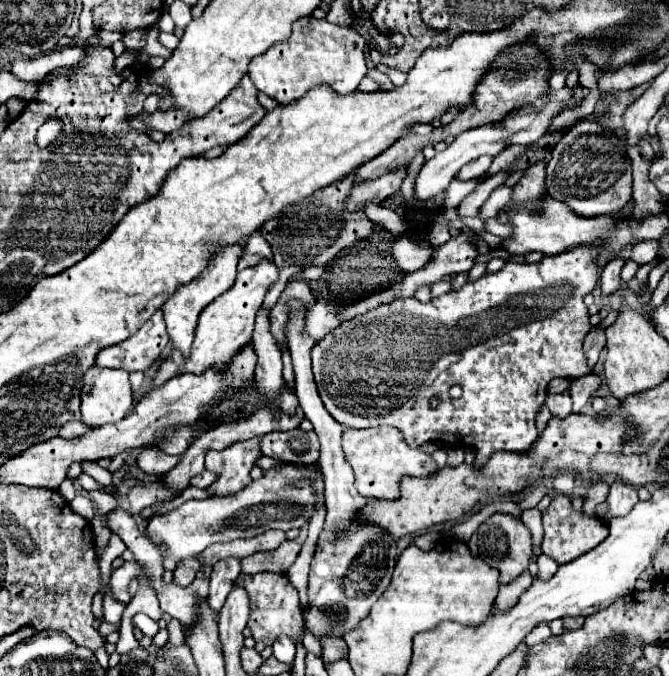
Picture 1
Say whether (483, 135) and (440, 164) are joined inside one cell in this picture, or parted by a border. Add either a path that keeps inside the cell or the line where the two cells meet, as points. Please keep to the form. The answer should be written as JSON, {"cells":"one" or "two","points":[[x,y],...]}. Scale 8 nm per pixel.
{"cells":"one","points":[[481,135]]}

